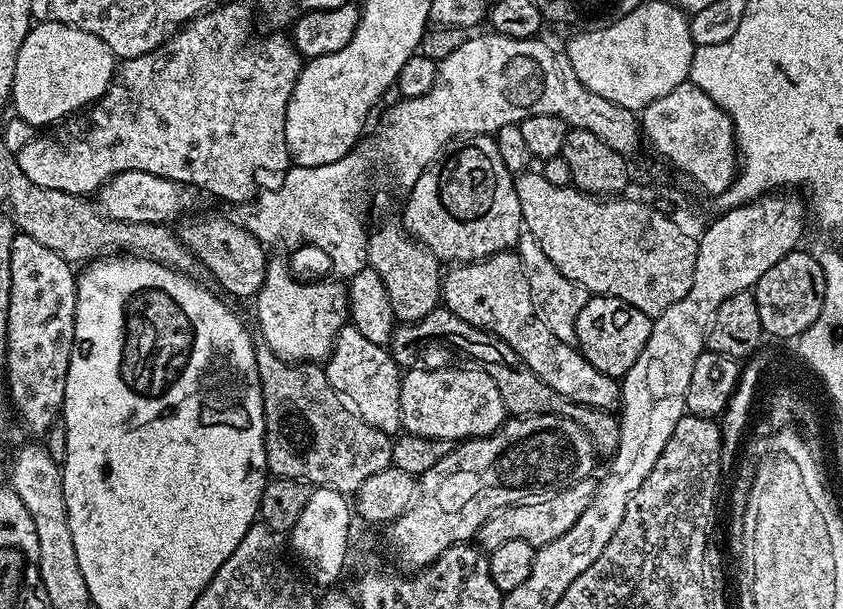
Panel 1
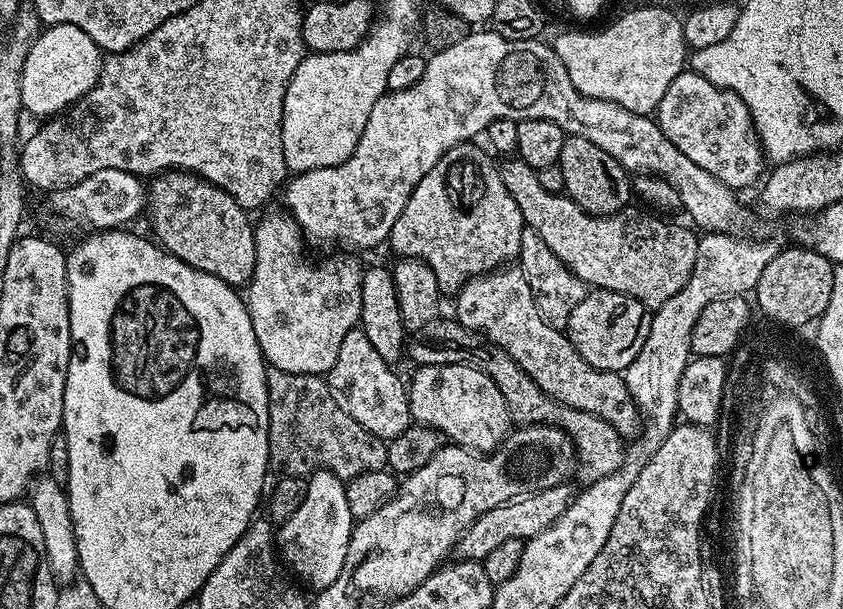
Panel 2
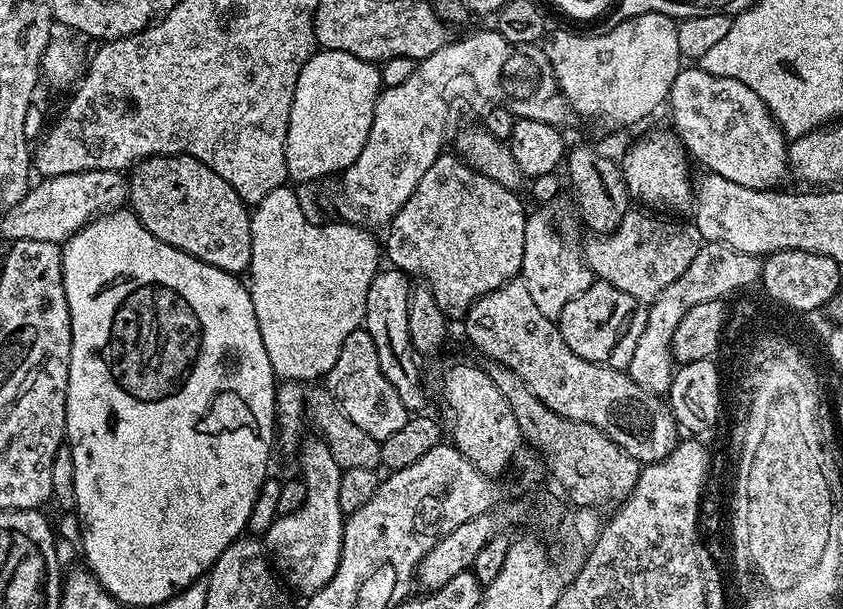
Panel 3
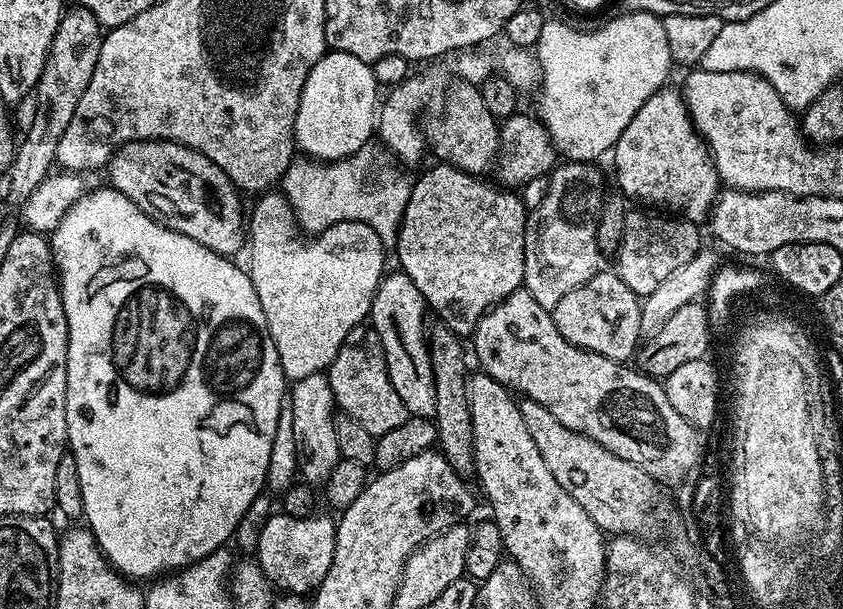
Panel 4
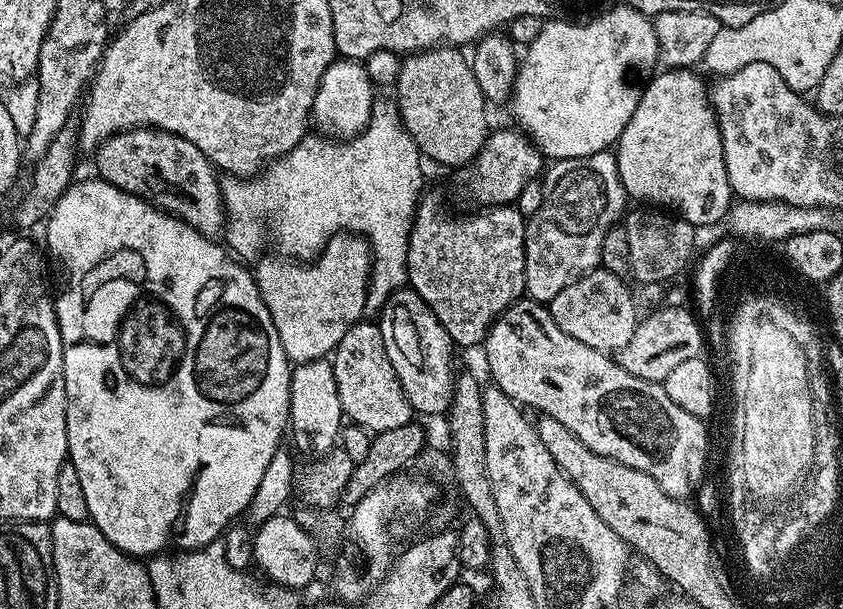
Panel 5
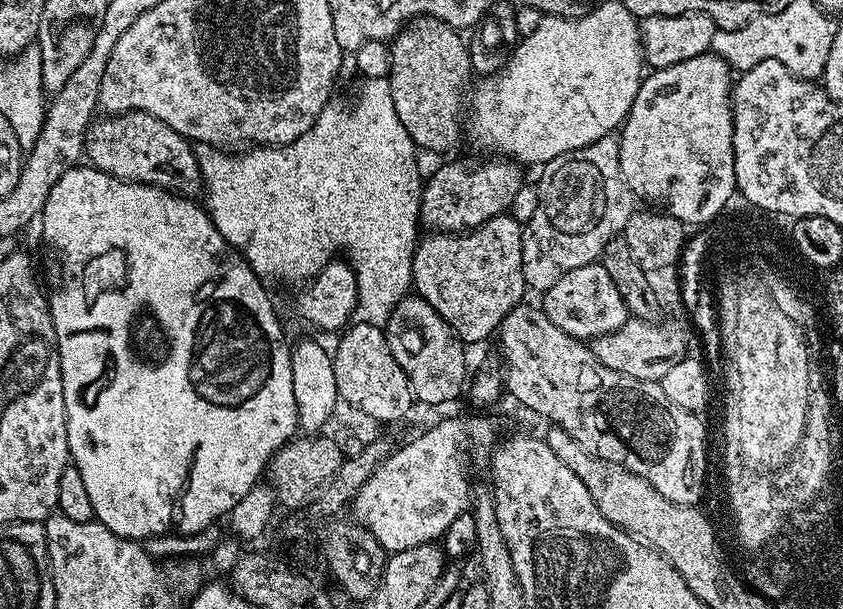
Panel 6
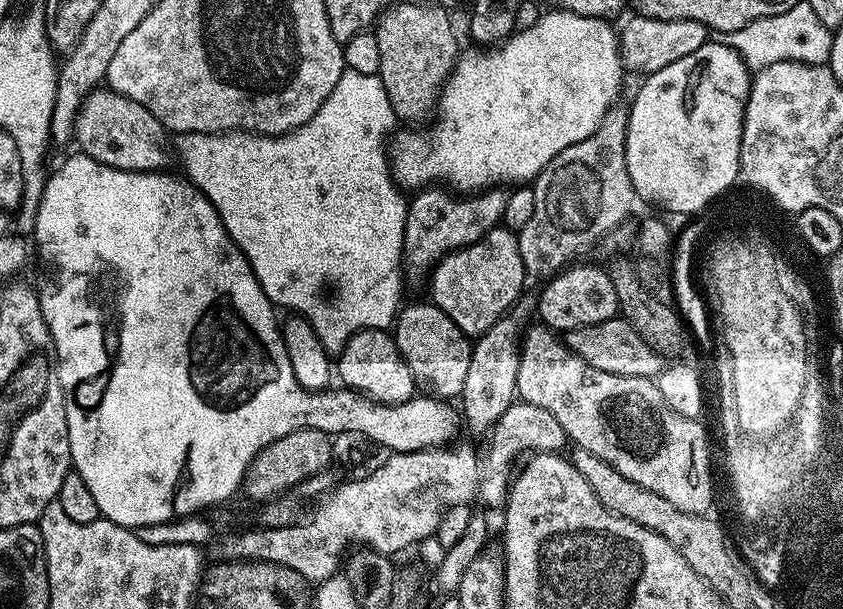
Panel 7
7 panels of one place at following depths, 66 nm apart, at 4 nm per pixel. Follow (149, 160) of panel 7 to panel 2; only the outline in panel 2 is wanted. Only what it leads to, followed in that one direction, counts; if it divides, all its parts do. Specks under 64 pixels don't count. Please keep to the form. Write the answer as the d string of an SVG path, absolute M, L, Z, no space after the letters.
M173 170L159 173L146 191L146 212L152 215L155 239L161 248L192 268L222 278L227 284L244 286L249 283L255 268L254 224L248 221L249 213L238 206L226 190L192 172Z

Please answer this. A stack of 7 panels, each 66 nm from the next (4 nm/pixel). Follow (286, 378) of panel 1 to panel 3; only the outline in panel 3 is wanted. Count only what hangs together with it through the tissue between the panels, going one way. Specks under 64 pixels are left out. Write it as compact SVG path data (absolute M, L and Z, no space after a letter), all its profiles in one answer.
M297 380L283 381L276 389L276 435L278 448L284 452L295 453L300 447L300 441L305 439L308 427L312 427L313 433L318 434L319 439L325 440L330 446L330 450L334 454L334 462L338 462L340 469L345 468L374 468L381 467L380 448L381 441L370 438L370 434L366 434L366 430L361 430L359 426L354 426L354 422L350 422L350 418L346 418L346 414L336 404L336 399L328 393L327 387L321 386L316 382L300 383Z

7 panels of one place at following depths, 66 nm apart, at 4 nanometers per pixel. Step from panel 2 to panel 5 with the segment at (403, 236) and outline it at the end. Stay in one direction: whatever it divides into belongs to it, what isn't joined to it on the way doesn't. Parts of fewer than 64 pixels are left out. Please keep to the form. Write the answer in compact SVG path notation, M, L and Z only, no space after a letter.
M431 190L421 195L412 220L408 243L408 284L434 310L438 322L446 330L457 349L472 348L488 334L488 327L503 314L515 300L525 295L526 274L526 217L514 206L488 206L476 210L473 216L451 216L440 209L440 196Z

